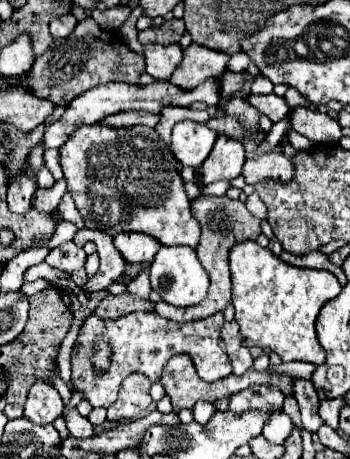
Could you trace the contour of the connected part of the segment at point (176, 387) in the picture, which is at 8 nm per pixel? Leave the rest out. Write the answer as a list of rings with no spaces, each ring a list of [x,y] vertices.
[[[180,354],[180,356],[174,356],[172,360],[168,360],[166,368],[164,368],[164,376],[162,376],[162,386],[166,388],[166,394],[172,398],[172,404],[174,404],[174,410],[180,412],[184,408],[194,408],[194,404],[198,400],[206,400],[206,402],[216,402],[216,400],[222,400],[222,398],[230,398],[234,394],[238,394],[240,390],[246,390],[248,386],[254,386],[254,384],[264,384],[264,386],[276,386],[278,390],[282,390],[284,396],[292,396],[294,394],[294,382],[292,378],[288,376],[276,376],[276,374],[268,374],[268,370],[264,372],[258,372],[254,368],[246,370],[246,374],[242,376],[236,376],[236,374],[230,374],[226,376],[224,380],[218,380],[218,382],[204,382],[202,378],[198,378],[196,374],[196,368],[194,368],[194,362],[188,354]]]

